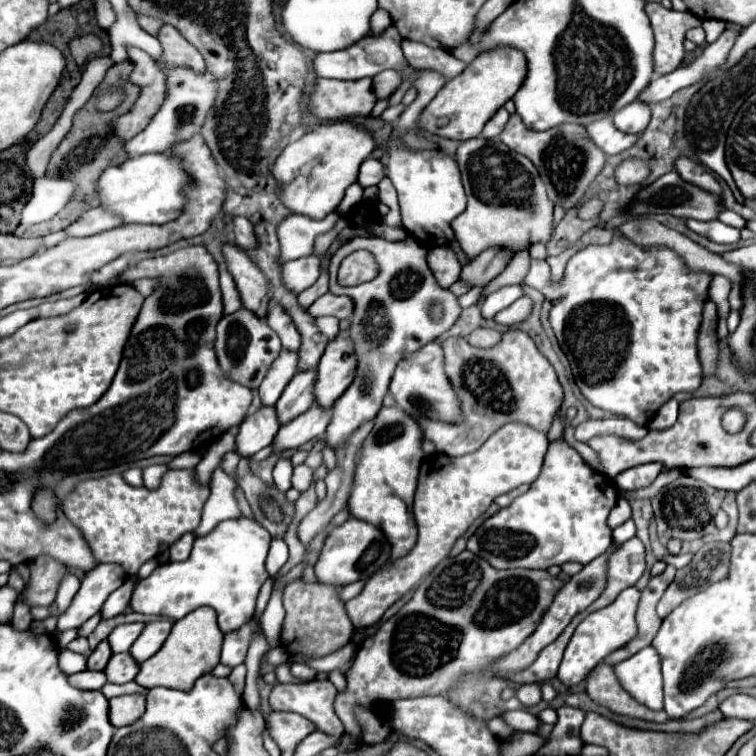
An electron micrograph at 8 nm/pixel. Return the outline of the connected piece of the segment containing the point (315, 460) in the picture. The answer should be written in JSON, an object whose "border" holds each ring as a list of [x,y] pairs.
{"border":[[[317,440],[317,442],[315,442],[315,446],[311,448],[309,458],[305,460],[305,464],[307,464],[307,466],[311,466],[313,470],[315,470],[315,468],[319,468],[319,466],[323,464],[323,440]]]}

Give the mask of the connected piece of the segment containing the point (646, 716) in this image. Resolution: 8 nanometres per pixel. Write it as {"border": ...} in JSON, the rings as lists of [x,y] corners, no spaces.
{"border":[[[601,664],[591,670],[591,674],[585,680],[587,684],[587,694],[601,706],[623,714],[623,716],[635,716],[643,720],[653,720],[653,722],[665,722],[669,716],[665,710],[651,710],[643,704],[639,704],[629,692],[623,690],[615,676],[615,668],[611,664]]]}

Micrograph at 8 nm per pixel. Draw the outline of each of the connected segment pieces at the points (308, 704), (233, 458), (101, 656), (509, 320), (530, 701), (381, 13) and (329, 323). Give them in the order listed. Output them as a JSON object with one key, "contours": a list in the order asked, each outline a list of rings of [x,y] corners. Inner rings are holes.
{"contours":[[[[311,680],[305,684],[275,684],[269,704],[273,710],[297,712],[317,724],[317,730],[341,736],[343,724],[333,710],[337,688],[329,680]]],[[[228,452],[223,456],[220,467],[233,478],[240,459],[241,457],[239,457],[235,452]]],[[[103,640],[103,642],[93,650],[93,654],[87,658],[87,668],[89,668],[89,670],[103,670],[103,668],[107,666],[111,654],[113,654],[113,652],[111,652],[109,642]]],[[[522,296],[513,302],[511,306],[507,306],[505,310],[495,314],[495,322],[501,324],[501,326],[507,326],[507,328],[513,328],[513,326],[525,322],[529,318],[531,310],[533,310],[533,302],[529,297]]],[[[523,684],[517,690],[517,698],[525,704],[525,706],[535,706],[541,702],[541,690],[537,684]]],[[[377,10],[371,16],[371,32],[373,34],[381,34],[381,30],[387,30],[387,26],[391,26],[391,18],[385,10]]],[[[319,318],[317,326],[329,340],[339,334],[339,320],[337,318]]]]}

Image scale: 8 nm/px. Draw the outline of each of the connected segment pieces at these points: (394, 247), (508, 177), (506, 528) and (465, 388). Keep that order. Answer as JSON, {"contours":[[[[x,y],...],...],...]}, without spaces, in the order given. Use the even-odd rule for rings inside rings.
{"contours":[[[[351,238],[331,258],[329,290],[333,294],[345,294],[345,296],[353,298],[353,302],[355,302],[349,336],[355,342],[355,356],[359,360],[357,376],[355,376],[353,384],[333,404],[333,420],[325,432],[327,444],[333,450],[341,448],[361,424],[365,424],[377,416],[377,412],[383,406],[383,398],[389,390],[389,382],[391,382],[395,364],[401,358],[407,358],[409,354],[417,352],[427,342],[439,338],[445,330],[449,330],[455,324],[455,320],[461,314],[457,296],[451,290],[445,290],[435,282],[425,256],[427,256],[427,248],[421,246],[415,238],[401,240],[401,242],[389,242],[383,238]],[[361,248],[375,254],[375,258],[381,266],[379,276],[375,280],[359,284],[359,286],[351,286],[351,288],[341,286],[337,282],[337,270],[339,270],[341,260],[347,254],[361,250]],[[433,304],[443,306],[443,316],[439,320],[433,320],[429,314],[429,308]]],[[[497,138],[465,140],[457,148],[457,164],[461,170],[467,208],[455,218],[453,232],[461,250],[469,260],[483,250],[499,246],[511,250],[529,250],[531,244],[547,244],[553,236],[553,202],[539,178],[533,162],[517,152],[511,152]]],[[[565,440],[549,444],[545,454],[545,462],[539,478],[531,484],[531,488],[515,498],[507,508],[501,508],[497,514],[487,518],[475,534],[467,540],[467,550],[485,558],[495,568],[539,568],[547,570],[555,564],[579,562],[589,564],[597,556],[605,554],[611,546],[611,528],[607,526],[607,516],[617,502],[617,490],[609,476],[595,472],[589,464],[573,450]]],[[[521,330],[503,334],[499,346],[489,350],[467,344],[465,338],[449,338],[443,342],[445,372],[457,390],[463,408],[461,424],[433,422],[417,418],[425,438],[437,446],[437,452],[447,456],[465,456],[479,450],[485,440],[509,422],[527,424],[539,432],[547,432],[557,408],[563,400],[563,390],[549,360],[537,350],[535,342]]]]}

